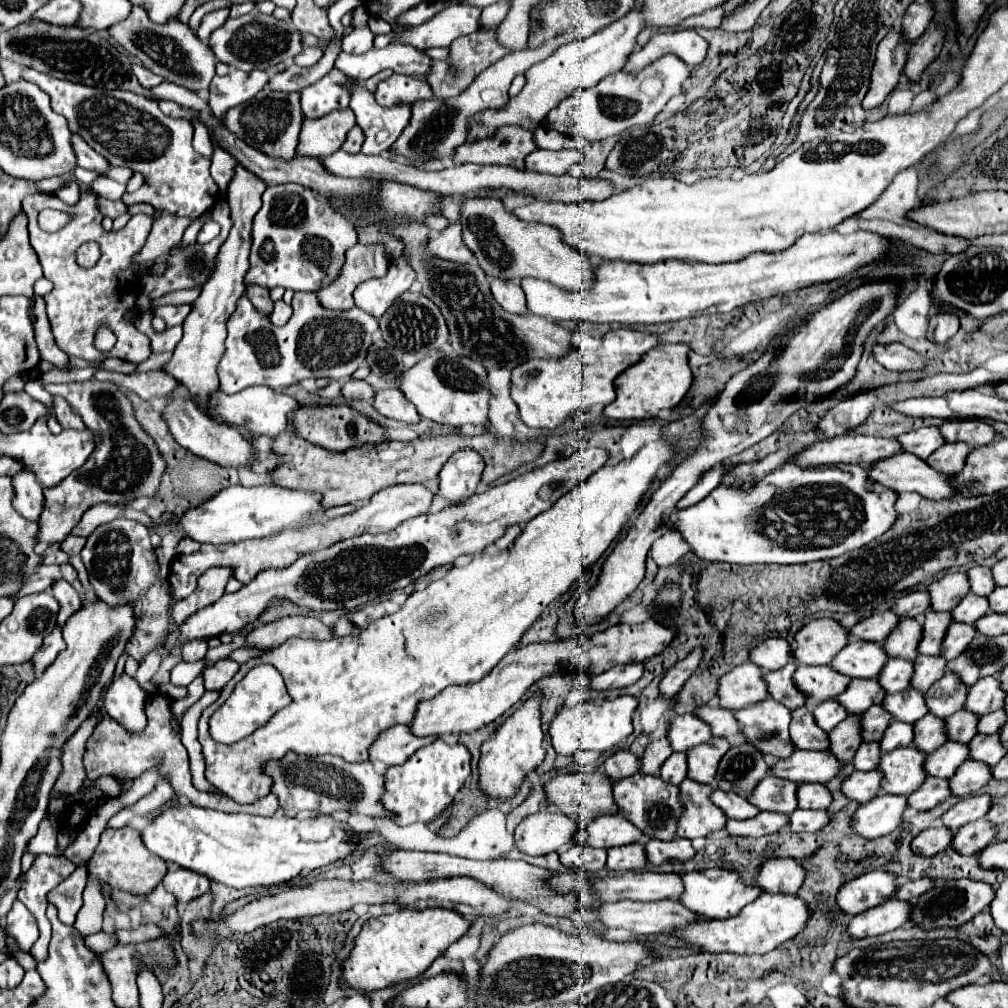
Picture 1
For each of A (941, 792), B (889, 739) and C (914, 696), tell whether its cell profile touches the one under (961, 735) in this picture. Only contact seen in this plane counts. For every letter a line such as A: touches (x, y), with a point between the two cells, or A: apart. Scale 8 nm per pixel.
A: apart
B: apart
C: apart

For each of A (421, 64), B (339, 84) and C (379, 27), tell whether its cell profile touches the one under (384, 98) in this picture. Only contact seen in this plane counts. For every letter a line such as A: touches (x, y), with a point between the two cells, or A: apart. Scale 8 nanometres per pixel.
A: touches (410, 77)
B: apart
C: apart

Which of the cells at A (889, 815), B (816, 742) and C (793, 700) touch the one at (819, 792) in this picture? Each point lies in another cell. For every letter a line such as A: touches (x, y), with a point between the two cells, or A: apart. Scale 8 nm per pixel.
A: apart
B: apart
C: apart

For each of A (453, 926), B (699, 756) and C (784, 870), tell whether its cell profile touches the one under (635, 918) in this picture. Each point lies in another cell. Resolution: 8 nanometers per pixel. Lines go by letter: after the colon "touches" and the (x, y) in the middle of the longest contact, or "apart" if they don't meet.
A: apart
B: apart
C: apart

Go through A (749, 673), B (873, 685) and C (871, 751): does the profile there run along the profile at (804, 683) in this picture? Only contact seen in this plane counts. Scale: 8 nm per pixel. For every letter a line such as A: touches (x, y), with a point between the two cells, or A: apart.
A: apart
B: touches (846, 688)
C: apart

